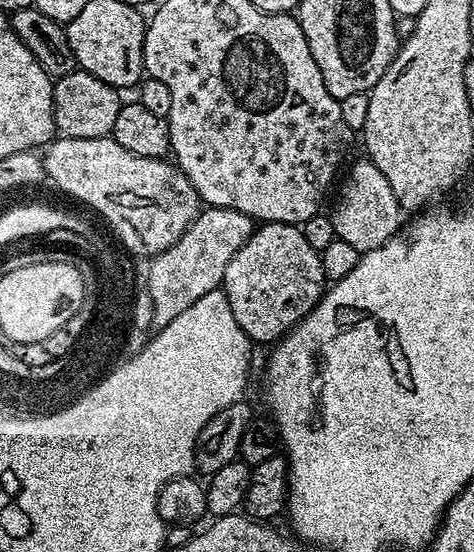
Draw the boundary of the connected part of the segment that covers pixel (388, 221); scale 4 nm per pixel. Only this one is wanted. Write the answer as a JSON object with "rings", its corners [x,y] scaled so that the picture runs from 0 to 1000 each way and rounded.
{"rings":[[[759,286],[732,312],[724,326],[724,342],[715,348],[715,371],[694,384],[703,402],[703,417],[719,438],[736,438],[759,460],[778,453],[795,453],[821,431],[829,431],[846,411],[846,379],[838,366],[838,351],[821,339],[812,315],[787,301],[787,293]]]}

